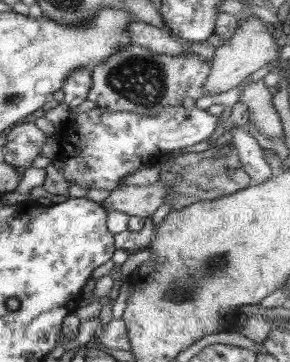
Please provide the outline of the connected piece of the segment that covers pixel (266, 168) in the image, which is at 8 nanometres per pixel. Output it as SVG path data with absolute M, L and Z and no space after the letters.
M246 125L230 127L228 131L234 134L232 144L234 144L240 157L241 171L248 174L252 183L256 185L270 179L274 170L268 165L263 148L258 145L254 136L248 132Z

